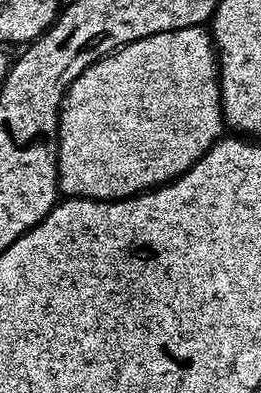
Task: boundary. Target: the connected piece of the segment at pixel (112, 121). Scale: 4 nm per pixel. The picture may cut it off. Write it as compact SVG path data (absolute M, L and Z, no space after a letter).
M204 26L175 29L167 33L155 33L146 39L118 47L112 55L107 55L82 73L80 79L73 82L71 93L66 94L61 105L59 120L59 138L57 140L57 185L60 194L75 199L130 199L143 191L151 191L163 183L172 183L185 171L190 171L210 147L222 138L223 112L221 110L221 80L219 64L212 34Z

